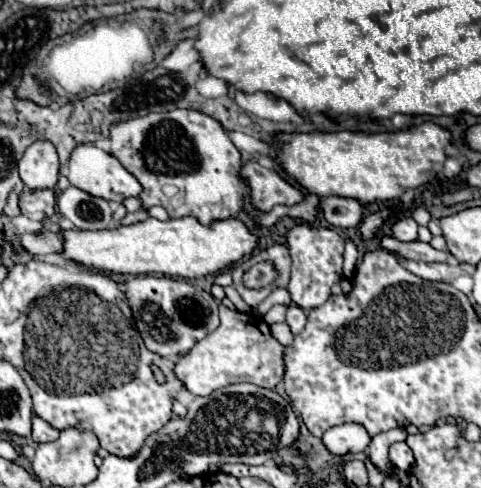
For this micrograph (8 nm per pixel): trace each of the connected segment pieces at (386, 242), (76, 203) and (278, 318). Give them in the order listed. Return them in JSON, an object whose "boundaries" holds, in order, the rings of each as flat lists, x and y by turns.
{"boundaries":[[[382,236,380,238,382,242,382,248,390,250,390,252,396,252,404,258,410,258,410,260,420,260,420,262,446,262,448,260,448,252,442,252,442,250,436,250,432,248,430,244,424,244,424,242,400,242,396,238,390,238,390,236]],[[76,186,58,196,58,210,80,230,106,230,112,224,112,206,104,198,96,198]],[[276,304,276,306,272,306,272,308,264,314,264,320,266,320,268,324,276,324,276,322,284,322,284,316,286,316,286,306]]]}

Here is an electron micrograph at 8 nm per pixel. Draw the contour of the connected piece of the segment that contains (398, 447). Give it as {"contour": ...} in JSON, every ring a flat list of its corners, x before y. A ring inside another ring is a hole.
{"contour":[[394,442,390,446,390,462,398,470,406,470,408,472,412,468,414,456,412,456,412,450,408,448,406,442]]}

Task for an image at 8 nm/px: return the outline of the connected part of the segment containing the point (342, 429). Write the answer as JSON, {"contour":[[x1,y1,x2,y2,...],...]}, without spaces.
{"contour":[[340,424,330,428,322,442,332,454,348,454,348,452,364,452,370,446,372,436,368,436,362,424]]}

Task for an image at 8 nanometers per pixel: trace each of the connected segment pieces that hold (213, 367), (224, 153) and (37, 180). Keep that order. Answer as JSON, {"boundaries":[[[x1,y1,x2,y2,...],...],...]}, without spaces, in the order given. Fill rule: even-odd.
{"boundaries":[[[220,304,220,326,176,362,174,372,184,382,186,390,194,396,208,396,218,388,238,382,274,388,284,378,284,346,272,336,268,324,266,332,262,332,262,324,266,322,258,316,228,310]],[[172,110,166,114,146,114,142,118,114,124,110,128,110,142,112,142,112,154,142,184,144,190,140,194,140,200,144,208,162,206,166,208,170,218,196,216,202,224,210,224,220,218,230,218,232,212,242,210,246,190,246,180,240,176,242,158,238,148,228,138,228,132,218,120,198,110]],[[38,140,34,142,22,156,20,164,20,178,30,190,44,190,54,188,58,182,60,162,56,148,50,142]]]}

